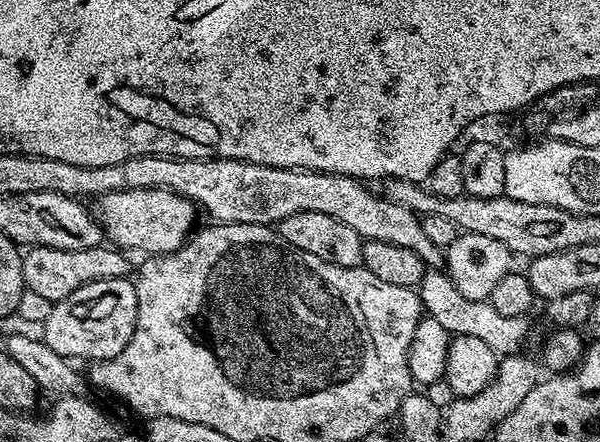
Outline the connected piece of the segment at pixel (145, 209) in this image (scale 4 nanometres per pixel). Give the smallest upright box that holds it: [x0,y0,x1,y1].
[93,188,197,254]

